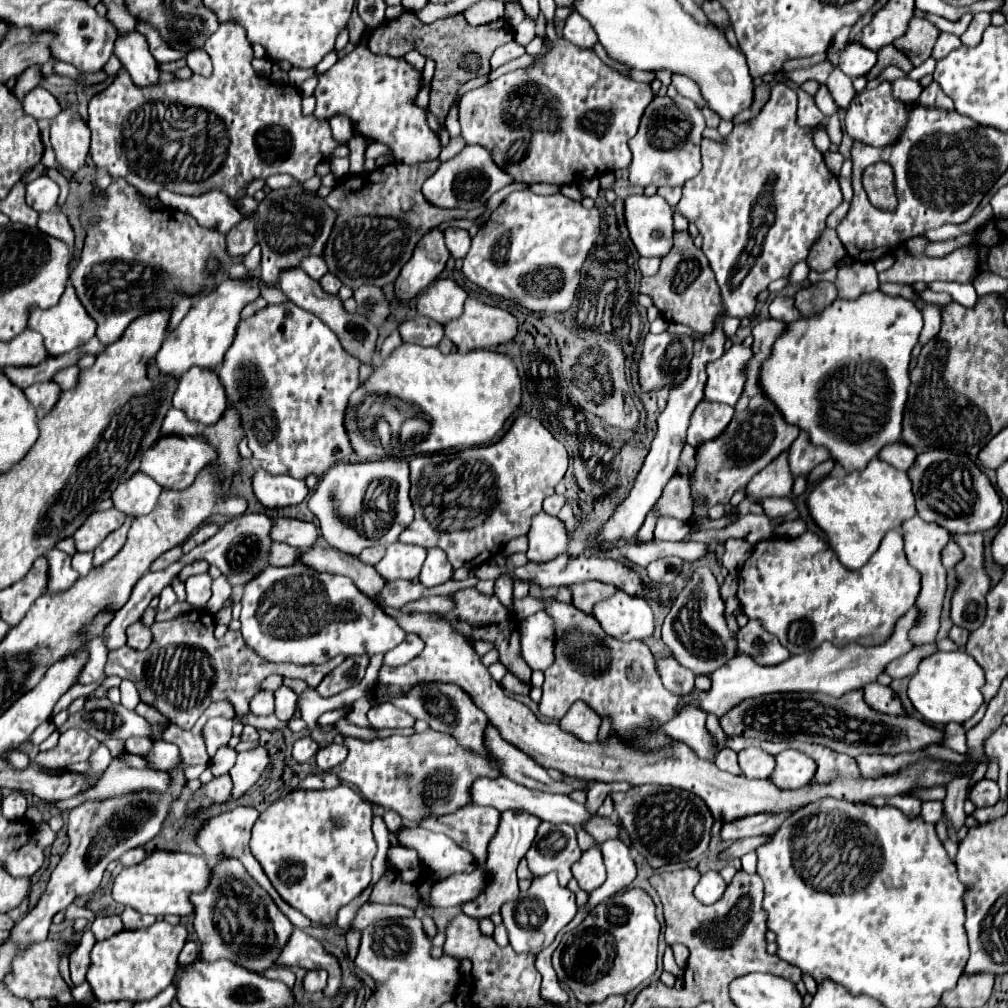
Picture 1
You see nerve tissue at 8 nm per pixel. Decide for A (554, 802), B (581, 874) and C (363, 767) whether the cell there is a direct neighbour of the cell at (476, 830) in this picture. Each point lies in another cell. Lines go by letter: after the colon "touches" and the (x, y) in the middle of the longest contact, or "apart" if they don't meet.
A: touches (488, 806)
B: apart
C: touches (445, 815)

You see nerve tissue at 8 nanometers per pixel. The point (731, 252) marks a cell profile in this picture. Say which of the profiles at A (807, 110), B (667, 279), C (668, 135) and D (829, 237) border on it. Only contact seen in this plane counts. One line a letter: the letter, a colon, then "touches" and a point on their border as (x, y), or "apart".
A: touches (796, 111)
B: touches (715, 279)
C: touches (700, 163)
D: touches (814, 242)

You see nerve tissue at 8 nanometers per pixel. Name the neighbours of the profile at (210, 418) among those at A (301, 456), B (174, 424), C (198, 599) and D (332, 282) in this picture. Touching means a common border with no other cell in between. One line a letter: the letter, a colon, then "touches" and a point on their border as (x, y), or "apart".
A: touches (223, 386)
B: touches (187, 416)
C: apart
D: apart

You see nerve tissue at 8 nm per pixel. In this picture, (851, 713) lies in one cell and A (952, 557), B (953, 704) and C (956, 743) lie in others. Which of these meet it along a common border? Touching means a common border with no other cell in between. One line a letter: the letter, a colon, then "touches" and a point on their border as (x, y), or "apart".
A: apart
B: touches (932, 724)
C: touches (943, 735)

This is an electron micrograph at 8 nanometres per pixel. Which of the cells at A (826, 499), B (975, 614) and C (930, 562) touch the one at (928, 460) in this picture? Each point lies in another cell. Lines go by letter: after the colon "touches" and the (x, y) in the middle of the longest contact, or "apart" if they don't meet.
A: touches (912, 492)
B: touches (967, 533)
C: touches (934, 522)

